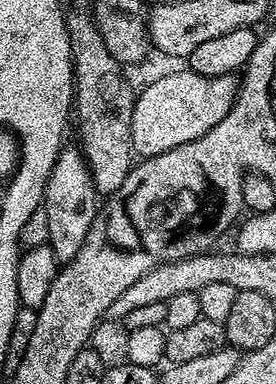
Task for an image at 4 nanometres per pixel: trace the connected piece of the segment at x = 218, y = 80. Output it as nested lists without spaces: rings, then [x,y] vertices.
[[[182,67],[178,73],[165,73],[157,77],[145,90],[136,94],[131,115],[131,143],[134,154],[144,159],[163,155],[183,143],[199,139],[219,119],[231,111],[237,98],[239,81],[236,76],[208,77],[199,75],[188,67]]]

